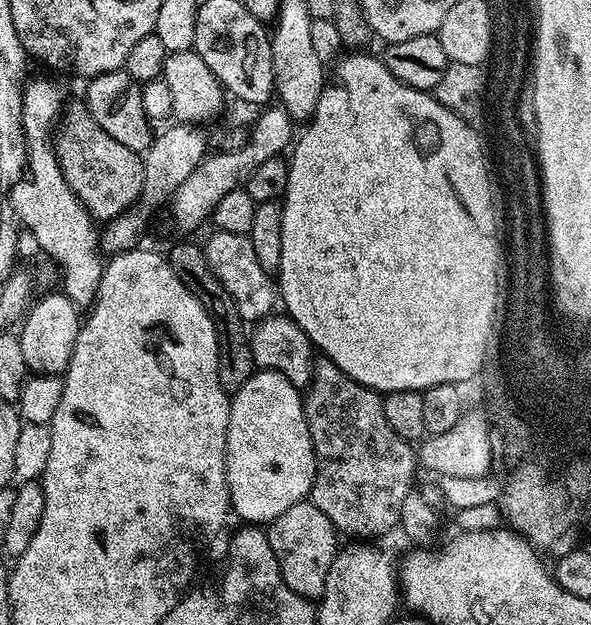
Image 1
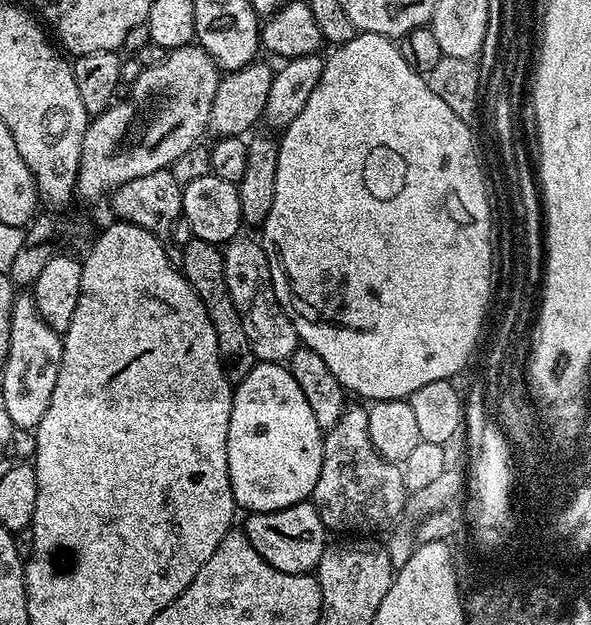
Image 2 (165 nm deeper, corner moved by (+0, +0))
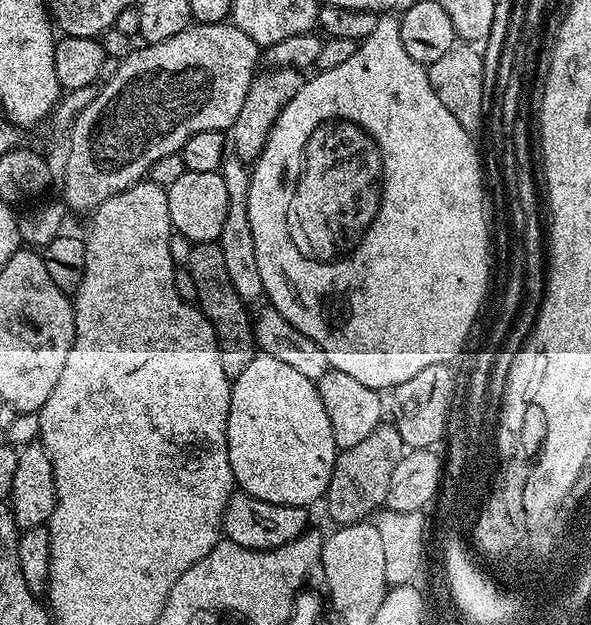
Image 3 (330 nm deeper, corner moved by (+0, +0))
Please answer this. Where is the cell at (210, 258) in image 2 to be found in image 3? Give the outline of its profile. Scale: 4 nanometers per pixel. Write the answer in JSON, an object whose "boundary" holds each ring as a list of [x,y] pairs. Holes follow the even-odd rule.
{"boundary":[[[219,243],[194,244],[187,249],[188,264],[186,271],[190,278],[194,278],[194,286],[198,290],[196,304],[200,312],[214,326],[214,334],[218,342],[218,350],[222,358],[222,370],[226,370],[228,379],[233,381],[254,362],[258,354],[256,339],[252,333],[253,317],[248,316],[249,305],[242,298],[238,298],[238,292],[234,290],[234,282],[230,282],[230,274],[226,274],[226,261],[222,258],[222,250]]]}

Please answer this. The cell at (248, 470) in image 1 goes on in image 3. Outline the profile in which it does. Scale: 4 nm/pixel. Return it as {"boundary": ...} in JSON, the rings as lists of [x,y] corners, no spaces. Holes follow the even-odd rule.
{"boundary":[[[257,354],[254,362],[250,362],[250,366],[246,366],[246,370],[242,370],[242,374],[238,374],[238,378],[232,381],[230,414],[228,415],[228,453],[230,454],[232,479],[238,485],[239,491],[249,492],[254,498],[262,498],[266,502],[289,504],[290,506],[312,506],[316,499],[319,501],[328,491],[338,449],[334,442],[334,430],[330,430],[330,417],[326,415],[326,406],[322,406],[322,398],[316,389],[316,381],[306,378],[299,370],[286,366],[286,362],[278,362],[278,358]]]}

